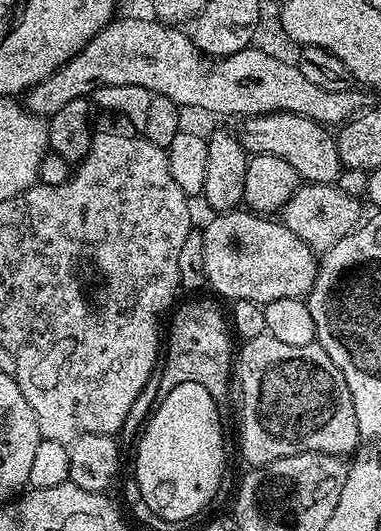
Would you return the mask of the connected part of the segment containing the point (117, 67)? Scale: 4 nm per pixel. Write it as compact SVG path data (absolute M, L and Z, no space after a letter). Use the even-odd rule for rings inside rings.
M131 16L128 20L119 19L112 19L111 23L103 27L76 56L69 58L69 62L65 62L57 71L49 74L49 78L37 82L37 86L33 86L25 94L25 107L28 112L32 112L34 116L50 118L57 114L57 110L61 110L61 106L65 106L65 102L90 97L101 86L145 86L145 90L157 96L164 95L184 109L200 108L203 112L220 112L223 116L246 118L264 116L270 112L288 112L301 114L324 126L342 126L364 107L358 91L321 90L321 86L309 82L309 78L305 78L305 74L301 74L301 70L294 63L271 57L256 46L212 62L195 47L194 40L182 27L160 24L154 18L138 20L137 17Z

